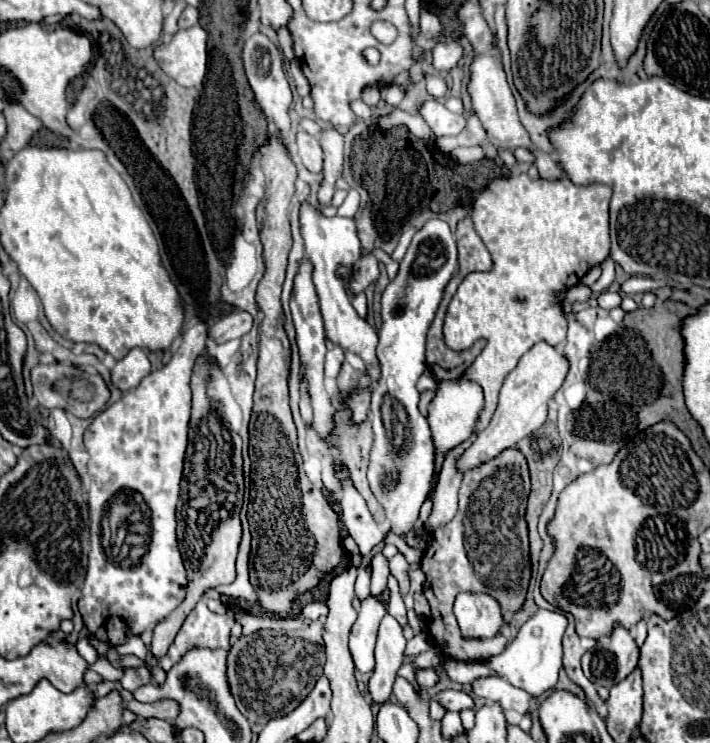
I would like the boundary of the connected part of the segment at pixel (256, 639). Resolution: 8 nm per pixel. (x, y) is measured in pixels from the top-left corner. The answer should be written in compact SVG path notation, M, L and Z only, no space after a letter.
M323 616L299 630L259 630L255 634L241 636L233 642L227 658L227 680L235 696L237 708L243 712L243 716L247 716L249 722L267 724L273 718L287 716L309 696L315 682L323 674L323 664L325 664L321 626L323 626Z

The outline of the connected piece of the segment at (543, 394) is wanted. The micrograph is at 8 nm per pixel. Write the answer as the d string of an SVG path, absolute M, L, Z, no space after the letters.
M537 342L529 352L525 352L499 390L499 404L495 408L489 426L477 436L471 448L467 448L467 452L461 456L459 468L467 472L467 468L475 468L481 462L491 460L491 456L497 456L503 448L515 446L521 438L541 428L547 420L547 402L561 388L561 384L567 378L567 372L569 372L567 356L557 346L551 346L549 342Z

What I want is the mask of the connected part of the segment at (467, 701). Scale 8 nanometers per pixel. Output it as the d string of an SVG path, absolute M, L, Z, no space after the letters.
M445 690L445 692L439 692L435 696L447 710L455 710L455 712L461 712L465 708L469 710L475 710L475 702L469 694L461 692L461 690Z

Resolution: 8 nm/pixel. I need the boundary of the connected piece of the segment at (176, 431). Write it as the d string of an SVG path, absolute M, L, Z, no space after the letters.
M199 320L197 326L189 328L183 334L183 340L181 340L179 348L173 352L167 366L145 376L141 380L139 388L125 392L121 400L117 400L107 410L99 412L93 418L91 426L85 430L85 448L89 452L87 468L89 468L89 510L91 510L91 554L89 554L87 578L85 578L85 584L81 588L81 598L77 602L77 608L79 608L79 614L81 614L83 624L89 630L89 634L93 634L97 640L101 640L109 646L125 644L127 636L141 636L145 632L153 632L153 628L161 620L165 620L185 600L187 572L185 572L185 564L183 564L179 544L177 544L177 514L175 512L177 512L177 502L179 502L179 488L181 488L181 478L183 478L183 458L185 458L185 448L187 448L187 430L189 430L189 412L191 412L191 386L189 386L191 368L195 364L195 358L199 356L199 352L203 352L205 344L207 344L207 338L209 338L207 332L209 332L209 324L205 320Z

